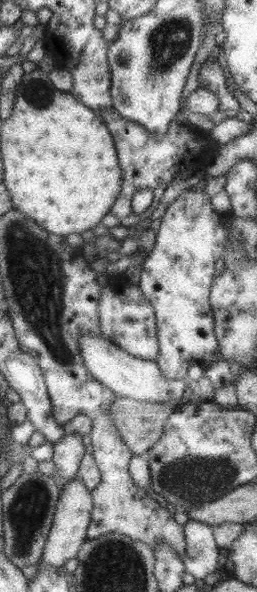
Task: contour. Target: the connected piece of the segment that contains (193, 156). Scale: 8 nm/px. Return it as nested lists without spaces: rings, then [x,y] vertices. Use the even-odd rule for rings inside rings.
[[[112,107],[98,115],[112,135],[118,167],[120,167],[122,175],[120,192],[118,192],[109,211],[110,215],[114,215],[118,219],[120,225],[130,227],[138,221],[149,218],[152,211],[156,209],[165,187],[173,177],[184,169],[206,172],[206,166],[212,162],[212,157],[214,157],[214,149],[217,147],[216,141],[211,136],[199,138],[195,128],[188,123],[176,124],[174,121],[170,121],[166,133],[160,139],[154,139],[148,131],[145,131],[144,127],[121,119]],[[144,187],[152,190],[151,204],[141,214],[134,214],[130,208],[130,199],[138,189]]]

